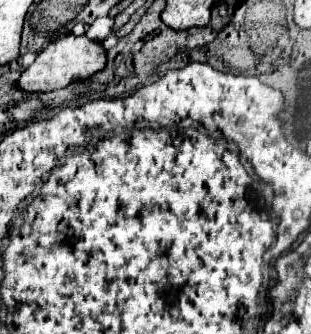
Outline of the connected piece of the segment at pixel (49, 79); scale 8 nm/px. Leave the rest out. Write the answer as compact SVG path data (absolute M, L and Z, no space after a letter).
M68 34L56 42L50 42L48 48L44 48L32 66L28 66L18 82L18 88L26 92L52 92L58 88L66 88L68 84L76 80L88 80L92 74L100 72L106 64L106 50L98 40L90 40L88 36L74 36Z

